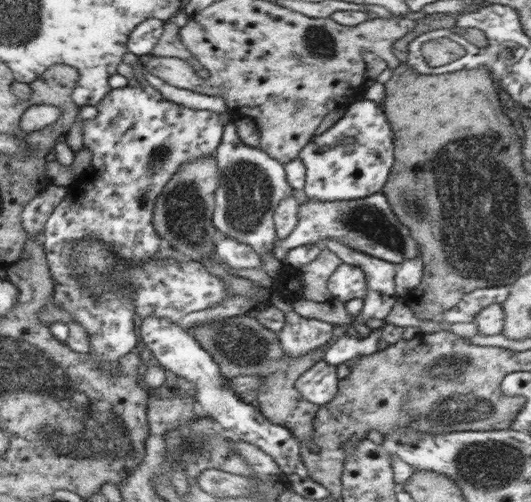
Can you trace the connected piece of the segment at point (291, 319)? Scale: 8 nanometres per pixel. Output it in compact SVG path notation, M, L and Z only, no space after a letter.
M275 295L273 299L269 299L269 303L279 307L286 315L286 323L278 336L281 351L285 356L295 359L319 346L328 344L333 337L335 324L298 315L291 305L291 300L285 301L281 295Z

